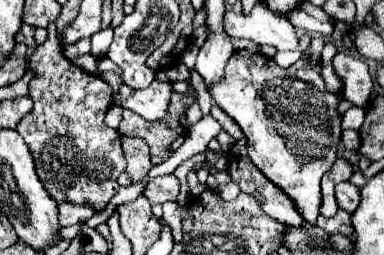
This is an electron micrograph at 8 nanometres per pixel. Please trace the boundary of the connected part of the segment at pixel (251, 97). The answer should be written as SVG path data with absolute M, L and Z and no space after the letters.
M245 49L235 51L225 67L225 77L219 83L209 87L213 101L241 127L247 137L247 153L251 161L259 167L259 171L281 187L303 213L307 225L315 225L321 207L321 177L331 169L337 161L337 145L341 141L341 115L337 113L337 103L341 101L337 95L327 93L325 83L319 75L321 69L311 69L307 61L297 61L289 69L281 69L273 59L257 53L251 55Z

